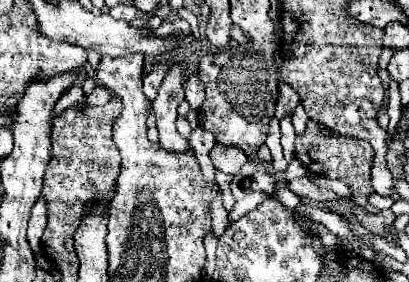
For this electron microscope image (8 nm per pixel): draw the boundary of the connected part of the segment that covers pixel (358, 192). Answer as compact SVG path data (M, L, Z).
M309 120L307 130L295 140L295 156L303 162L303 166L309 172L315 172L327 178L337 178L349 184L349 188L353 190L353 200L367 206L367 198L369 194L373 194L371 166L373 166L373 156L375 156L369 142L349 138L349 136L339 136L339 134L321 134L321 124Z

